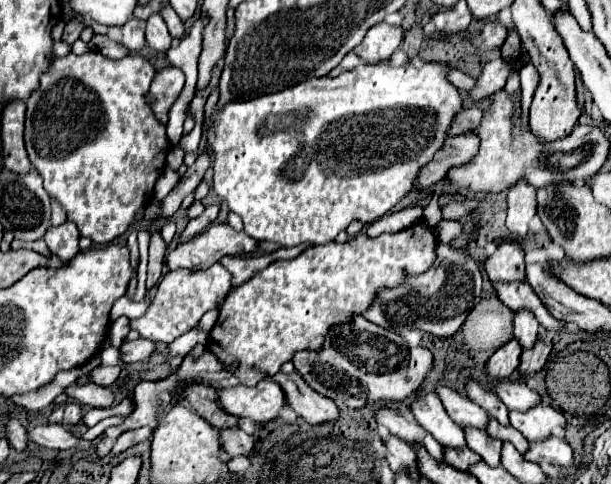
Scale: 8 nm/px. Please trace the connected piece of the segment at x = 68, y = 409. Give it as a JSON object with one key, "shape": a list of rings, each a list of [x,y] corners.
{"shape":[[[68,403],[60,409],[56,409],[50,417],[50,423],[62,423],[62,425],[76,425],[82,419],[82,409],[78,403]]]}

